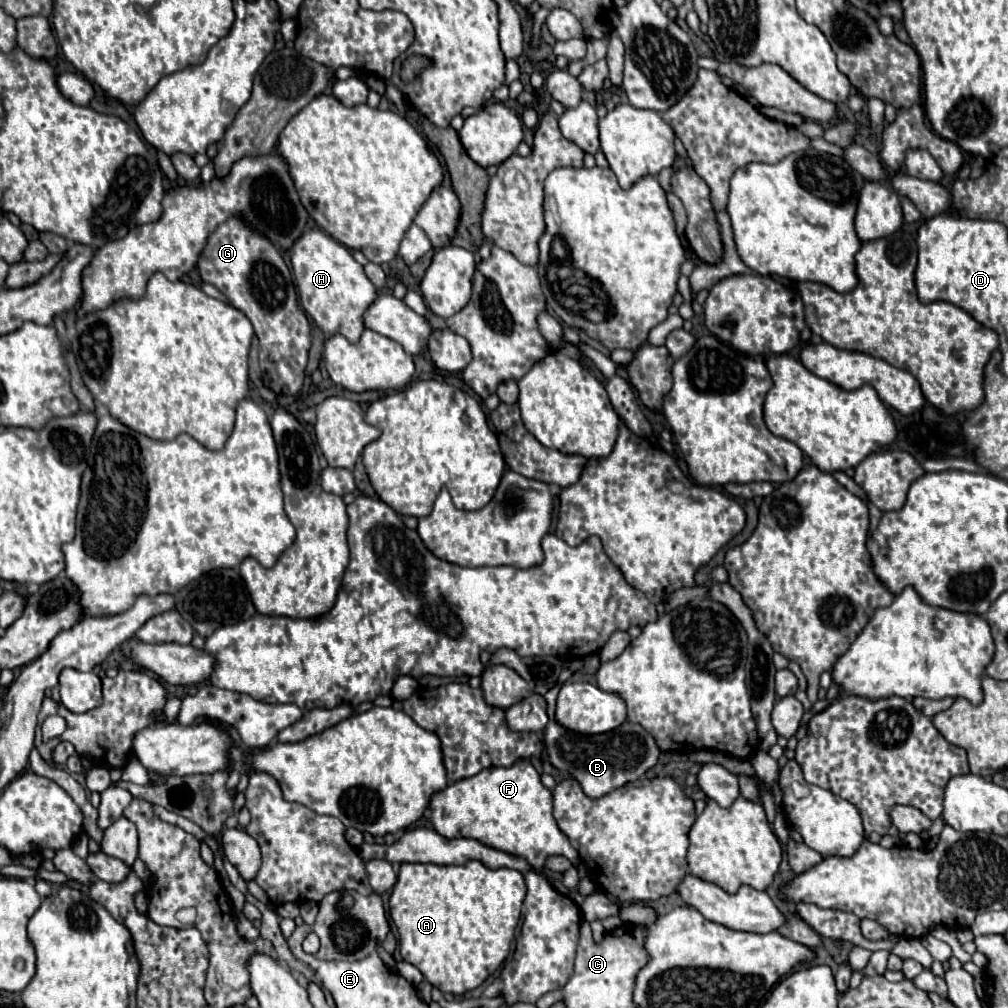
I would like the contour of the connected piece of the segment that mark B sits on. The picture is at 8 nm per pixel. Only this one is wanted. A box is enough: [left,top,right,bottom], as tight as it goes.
[544,721,660,799]

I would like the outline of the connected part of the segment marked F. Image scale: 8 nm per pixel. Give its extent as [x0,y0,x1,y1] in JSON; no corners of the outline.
[428,759,580,895]

